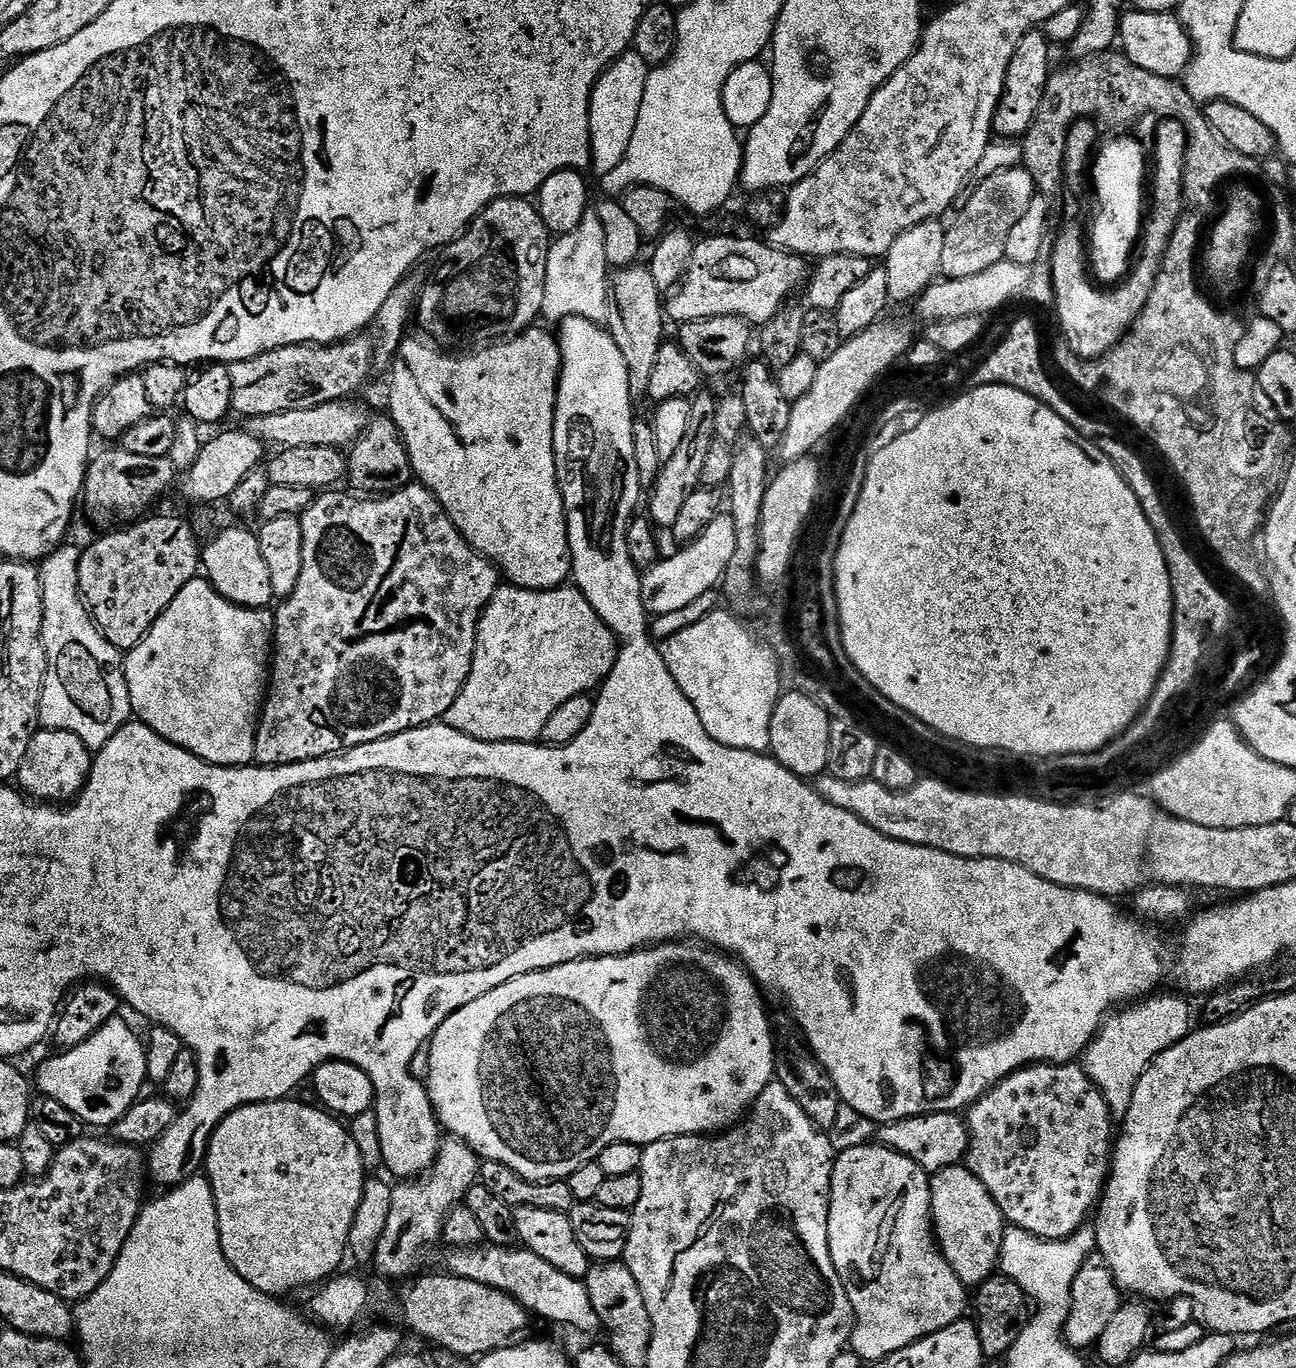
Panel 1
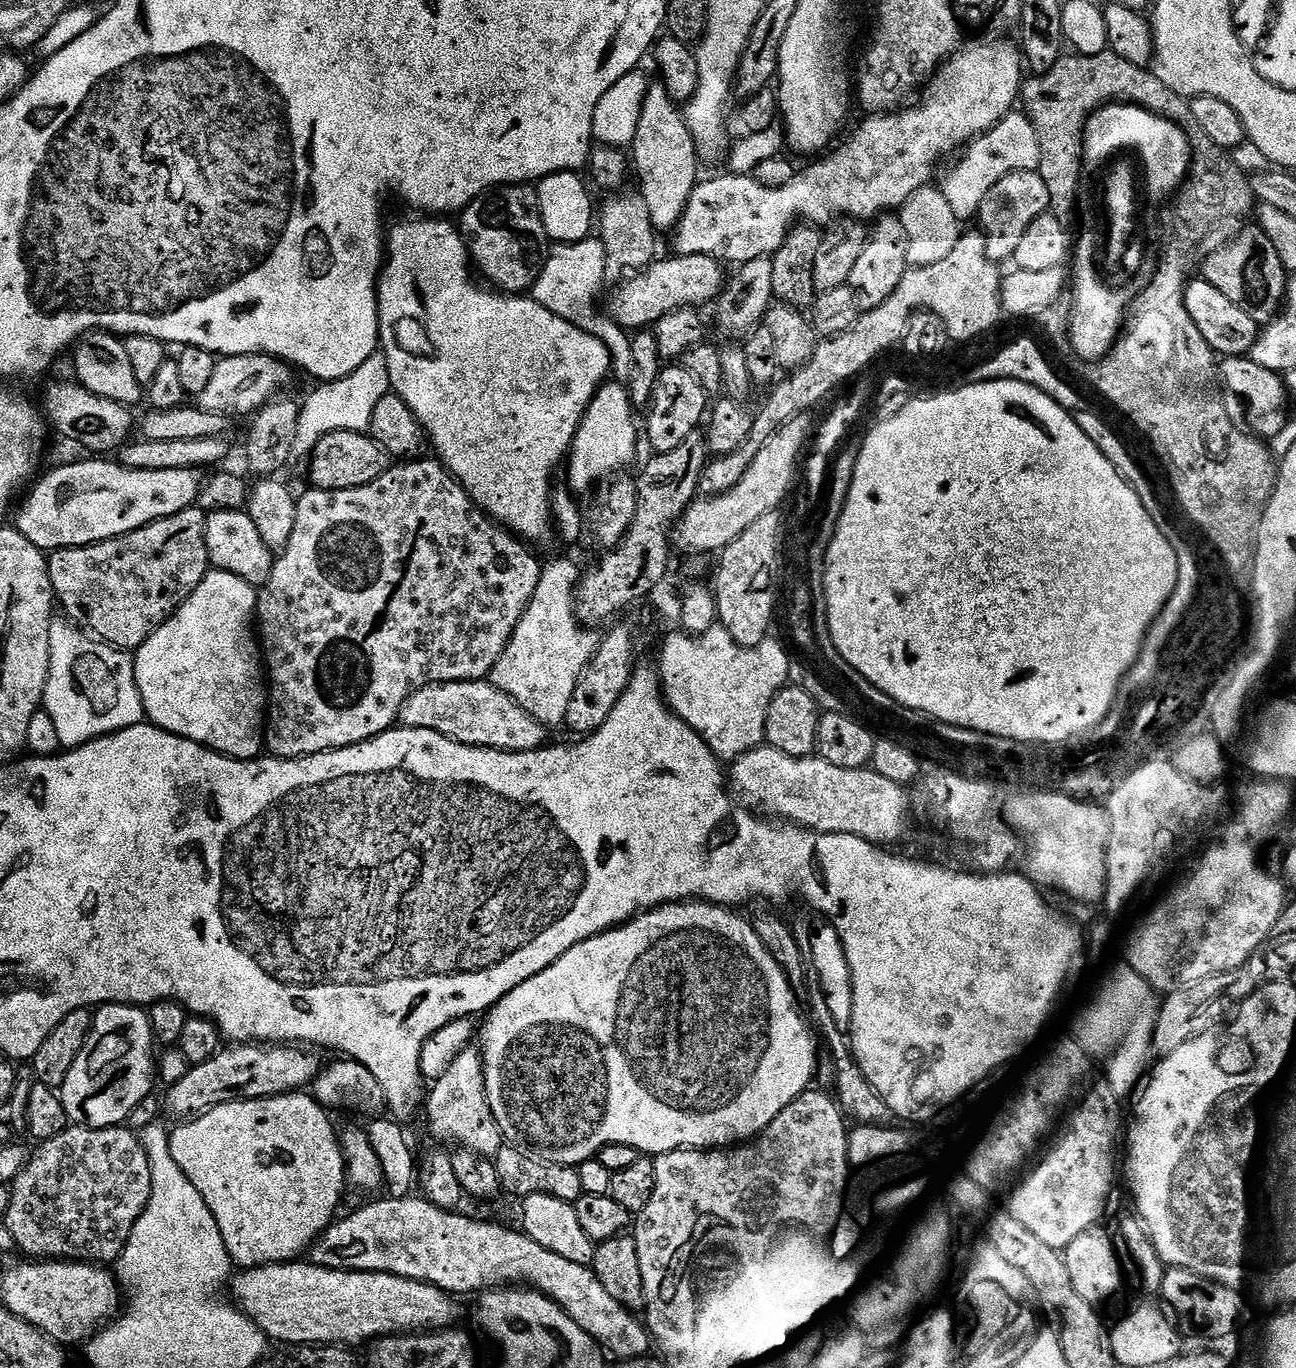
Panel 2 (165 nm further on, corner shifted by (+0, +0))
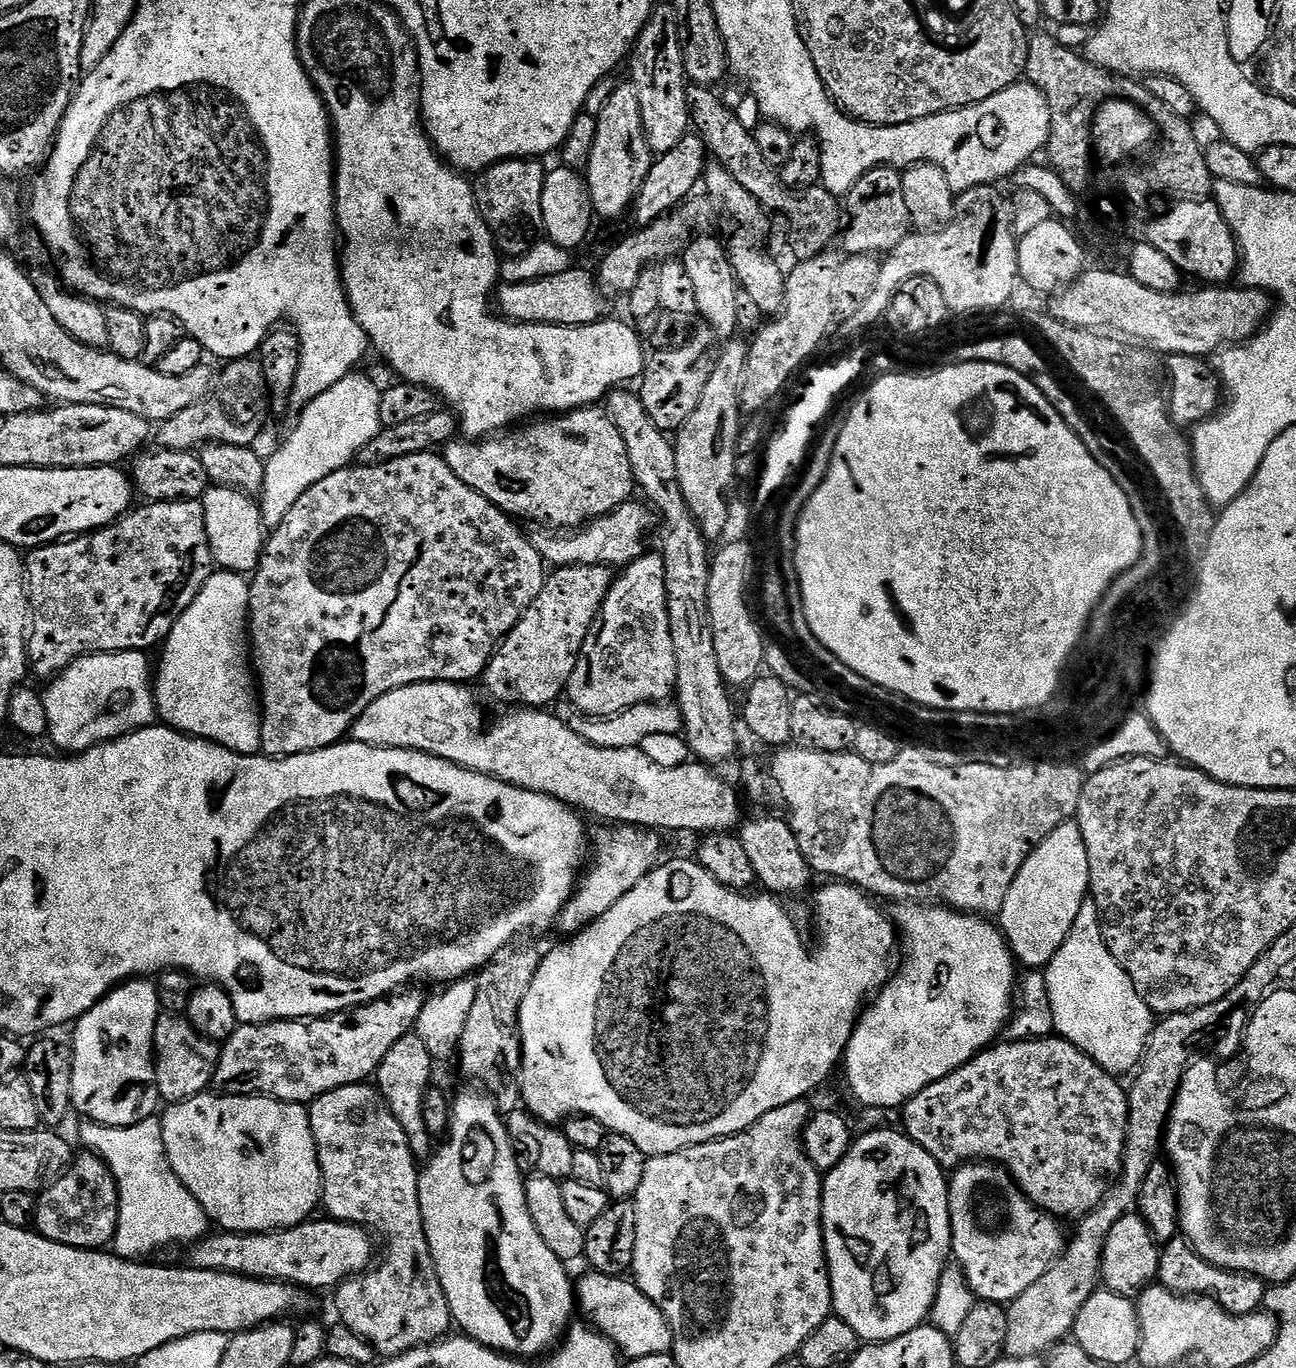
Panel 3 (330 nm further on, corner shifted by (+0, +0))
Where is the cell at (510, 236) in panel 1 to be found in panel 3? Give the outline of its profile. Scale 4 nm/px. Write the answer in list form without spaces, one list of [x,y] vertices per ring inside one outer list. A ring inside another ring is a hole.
[[[536,158],[499,160],[494,166],[485,168],[474,180],[476,205],[480,217],[492,231],[496,247],[505,257],[521,256],[541,239],[542,186],[546,175],[541,161]]]

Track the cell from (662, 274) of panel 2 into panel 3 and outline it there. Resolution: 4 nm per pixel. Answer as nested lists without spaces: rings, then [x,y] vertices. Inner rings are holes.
[[[573,266],[562,274],[554,274],[546,278],[517,284],[501,283],[494,293],[494,304],[503,319],[518,324],[582,326],[603,320],[609,315],[607,298],[609,299],[598,287],[593,273],[591,276],[586,269]]]

